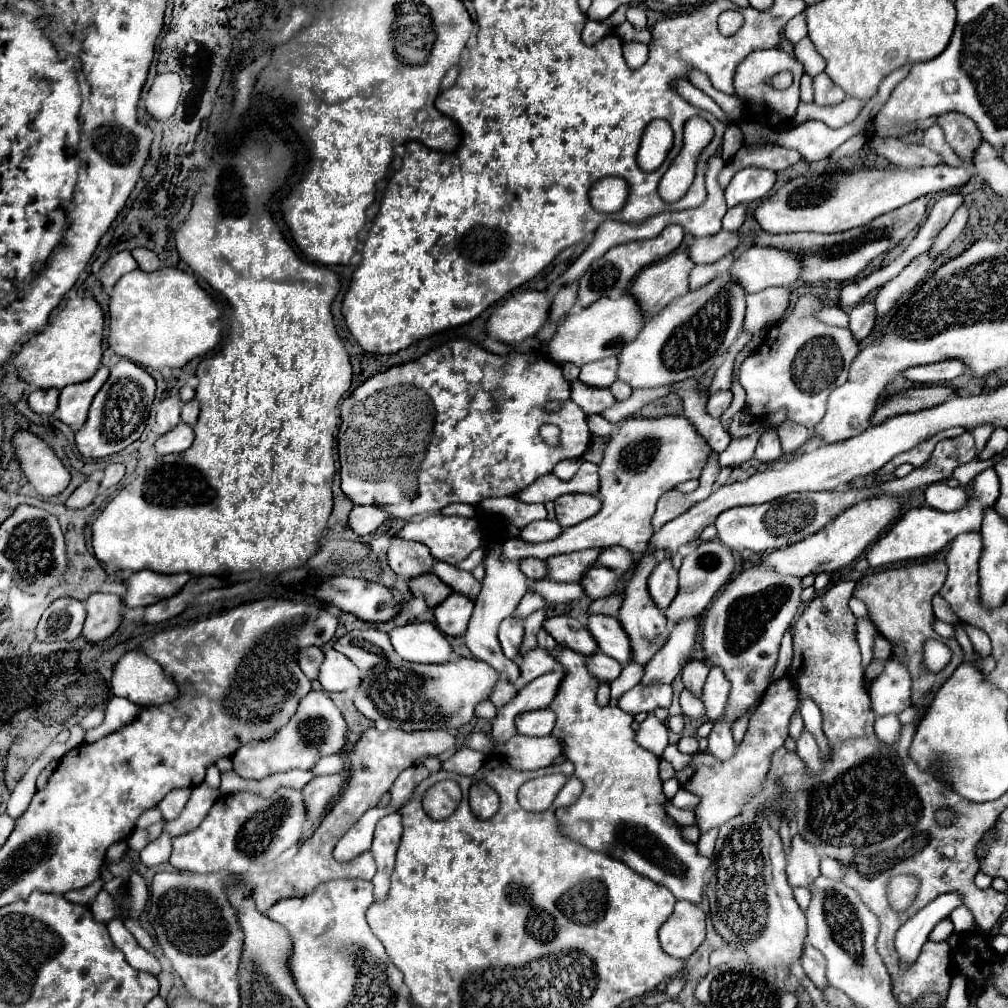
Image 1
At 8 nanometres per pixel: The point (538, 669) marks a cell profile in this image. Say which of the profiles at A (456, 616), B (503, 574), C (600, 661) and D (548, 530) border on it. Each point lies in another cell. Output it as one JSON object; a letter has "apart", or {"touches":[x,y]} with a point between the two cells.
{"A":"apart","B":{"touches":[519,671]},"C":"apart","D":"apart"}

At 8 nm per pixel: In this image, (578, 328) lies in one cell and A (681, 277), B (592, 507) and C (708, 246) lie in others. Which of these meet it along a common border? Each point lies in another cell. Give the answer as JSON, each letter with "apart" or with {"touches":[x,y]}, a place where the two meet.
{"A":{"touches":[639,304]},"B":"apart","C":"apart"}

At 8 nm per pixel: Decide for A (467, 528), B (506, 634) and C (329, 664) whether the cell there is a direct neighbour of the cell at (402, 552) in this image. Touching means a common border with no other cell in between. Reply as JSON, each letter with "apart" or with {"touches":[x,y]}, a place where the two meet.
{"A":{"touches":[418,542]},"B":"apart","C":"apart"}

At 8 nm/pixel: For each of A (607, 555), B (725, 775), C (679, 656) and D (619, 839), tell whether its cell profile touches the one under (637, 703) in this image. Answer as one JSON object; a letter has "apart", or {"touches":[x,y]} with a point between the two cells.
{"A":"apart","B":"apart","C":{"touches":[655,684]},"D":{"touches":[624,711]}}

